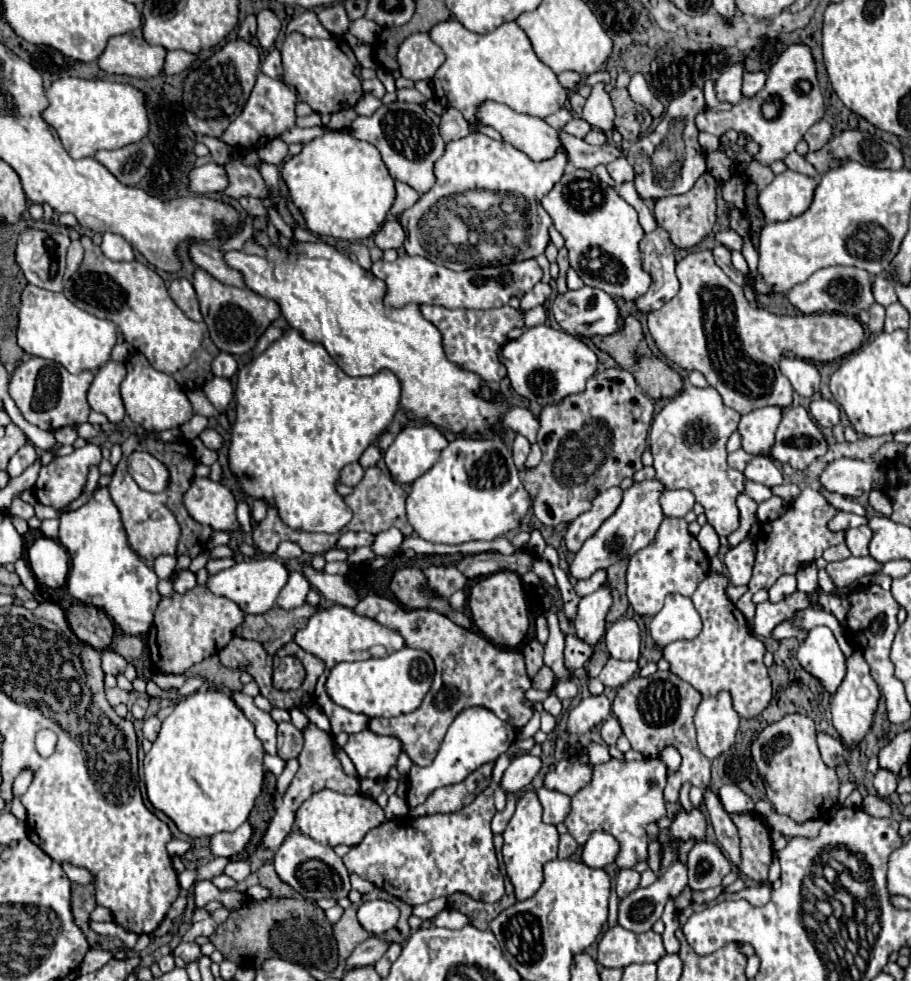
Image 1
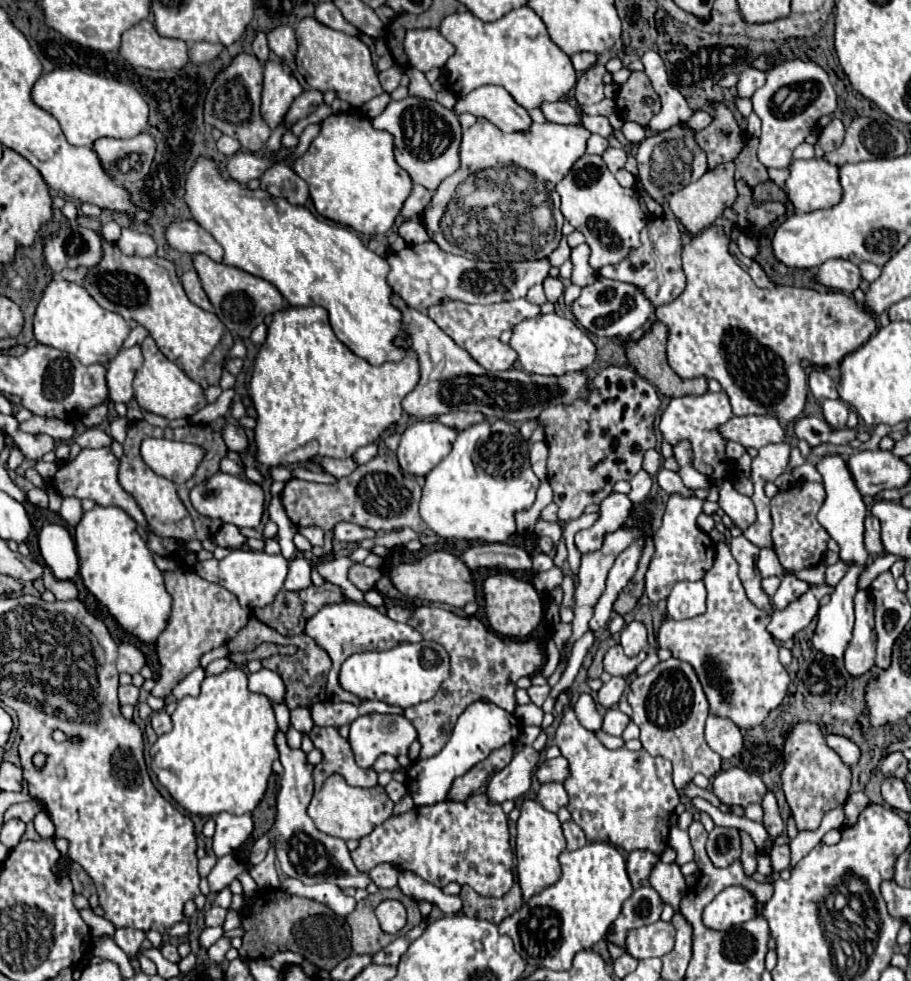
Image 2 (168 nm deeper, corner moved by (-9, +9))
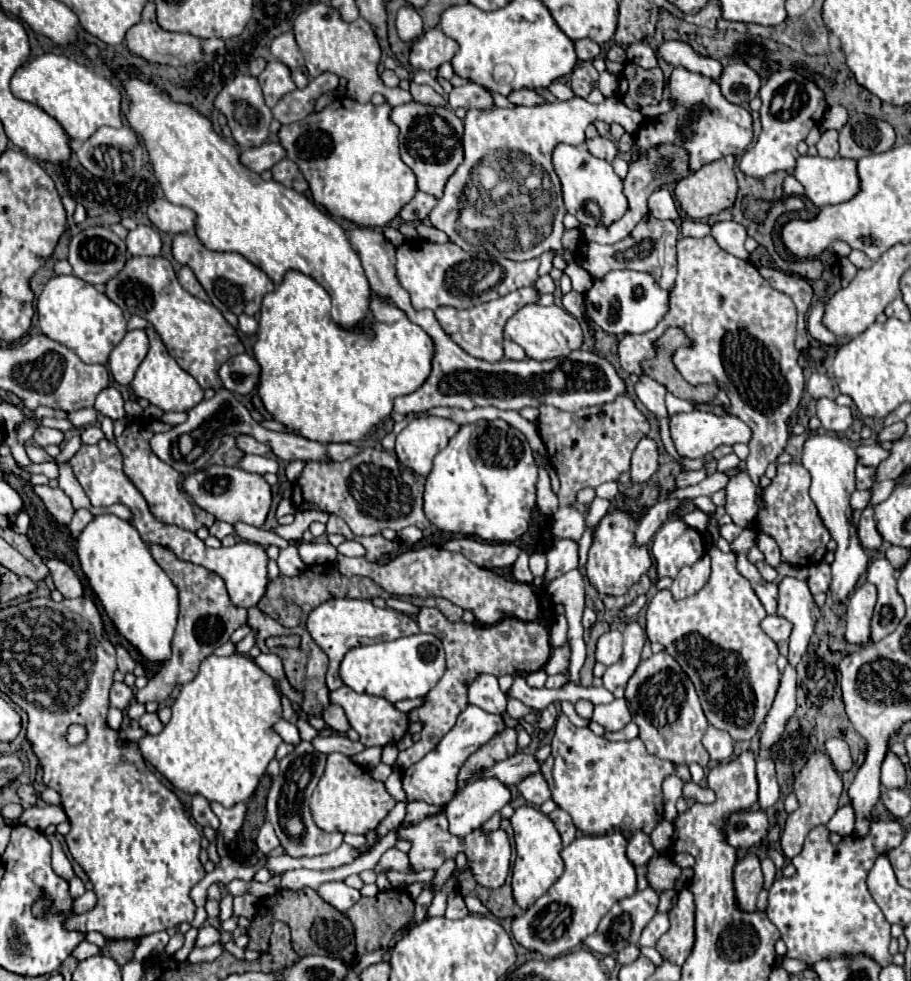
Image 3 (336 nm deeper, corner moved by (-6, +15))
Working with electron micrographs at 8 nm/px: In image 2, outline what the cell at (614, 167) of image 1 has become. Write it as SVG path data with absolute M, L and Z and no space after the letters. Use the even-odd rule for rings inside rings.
M609 147L601 157L603 157L605 165L609 167L609 171L615 173L617 169L621 169L621 167L625 165L625 161L627 161L627 151L625 151L625 149L613 149L613 147Z

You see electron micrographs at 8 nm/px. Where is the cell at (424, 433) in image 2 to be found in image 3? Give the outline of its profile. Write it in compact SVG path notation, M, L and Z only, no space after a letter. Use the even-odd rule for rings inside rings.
M426 417L414 419L396 437L398 461L418 475L428 475L432 469L432 459L436 453L448 445L450 437L460 429L450 419Z

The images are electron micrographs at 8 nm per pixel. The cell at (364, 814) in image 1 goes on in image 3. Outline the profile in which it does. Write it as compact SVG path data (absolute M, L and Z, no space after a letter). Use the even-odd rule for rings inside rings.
M330 753L326 761L326 771L312 793L310 811L314 823L324 831L340 831L340 833L368 833L376 829L378 823L392 811L396 799L386 791L382 781L374 781L368 769L356 765L342 753Z

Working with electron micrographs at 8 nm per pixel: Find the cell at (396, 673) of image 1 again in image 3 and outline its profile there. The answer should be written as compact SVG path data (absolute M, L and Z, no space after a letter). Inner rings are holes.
M418 633L410 637L400 637L386 643L360 645L350 649L340 665L340 677L344 685L354 689L356 693L370 693L388 699L390 703L402 699L424 697L444 675L446 659L442 641L434 635Z

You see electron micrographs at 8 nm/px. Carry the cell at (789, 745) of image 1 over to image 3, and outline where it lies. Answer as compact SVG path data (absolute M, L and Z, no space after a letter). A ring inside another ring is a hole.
M812 751L810 757L806 759L806 765L794 775L794 795L798 799L798 809L788 815L786 819L786 827L780 835L780 845L782 845L782 853L784 857L792 859L802 851L802 843L806 839L806 835L816 827L816 825L824 825L828 823L828 819L836 813L838 809L838 799L842 795L842 777L836 771L836 767L832 765L830 757L822 751Z

